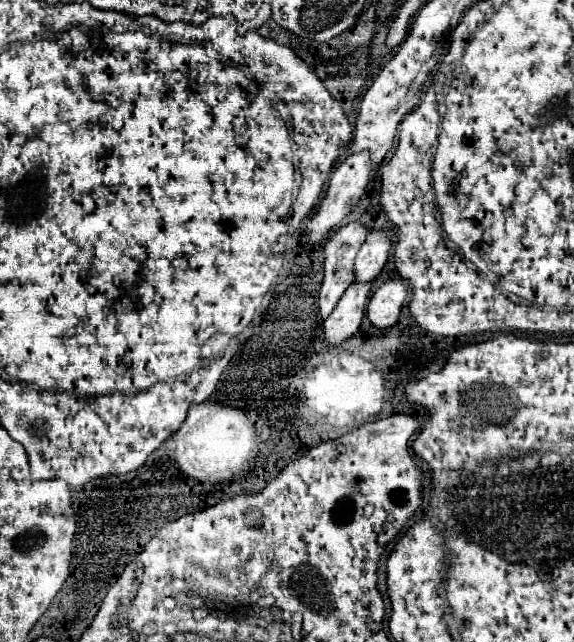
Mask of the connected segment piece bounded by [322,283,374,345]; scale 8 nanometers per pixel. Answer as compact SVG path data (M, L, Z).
M362 283L362 287L350 285L346 289L346 293L338 301L338 305L330 313L330 317L324 319L324 323L322 323L324 341L328 345L340 345L342 341L350 339L358 331L372 285L374 283Z

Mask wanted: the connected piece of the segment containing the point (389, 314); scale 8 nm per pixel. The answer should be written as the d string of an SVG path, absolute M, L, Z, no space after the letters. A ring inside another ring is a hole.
M400 279L384 281L374 291L374 295L366 307L368 321L378 329L386 329L386 327L396 325L406 297L408 297L408 287L404 281L400 281Z

